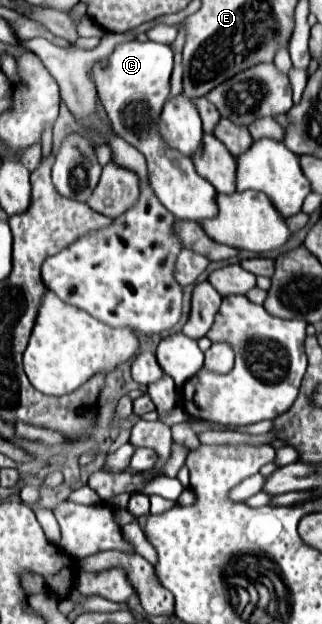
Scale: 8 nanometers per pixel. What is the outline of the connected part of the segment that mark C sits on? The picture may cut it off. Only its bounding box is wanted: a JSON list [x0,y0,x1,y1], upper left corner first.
[92,41,218,219]

